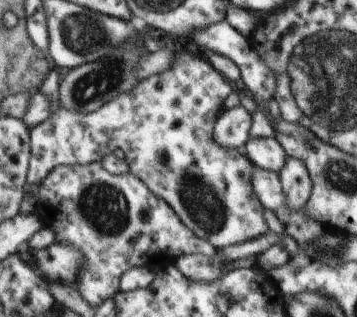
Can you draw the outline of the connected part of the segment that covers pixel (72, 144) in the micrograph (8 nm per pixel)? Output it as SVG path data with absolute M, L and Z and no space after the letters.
M174 50L174 52L176 52L177 55L173 58L168 70L138 81L130 90L116 95L93 113L83 115L76 111L66 110L61 106L57 111L54 111L54 114L51 114L46 121L42 121L38 126L31 128L29 130L31 155L29 158L27 182L29 184L39 184L47 177L48 172L58 165L87 165L96 160L102 160L106 155L110 155L114 150L120 148L120 150L124 151L125 161L129 164L130 172L141 179L154 195L166 201L168 206L176 212L180 220L188 226L194 234L197 234L201 239L207 240L212 246L215 246L217 250L220 250L224 247L234 246L235 244L246 242L251 238L256 238L268 230L268 226L264 221L264 206L258 200L251 186L251 174L255 166L243 151L222 148L213 137L213 128L216 118L218 118L218 112L222 110L222 104L224 100L226 100L226 97L233 92L230 84L224 80L224 77L218 70L201 57L186 50Z

